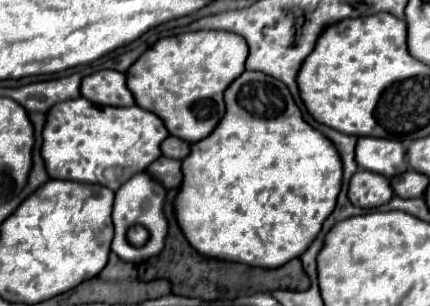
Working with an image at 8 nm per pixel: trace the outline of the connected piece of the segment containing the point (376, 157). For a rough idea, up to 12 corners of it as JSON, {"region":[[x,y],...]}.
{"region":[[360,137],[358,167],[388,179],[408,171],[406,147]]}

